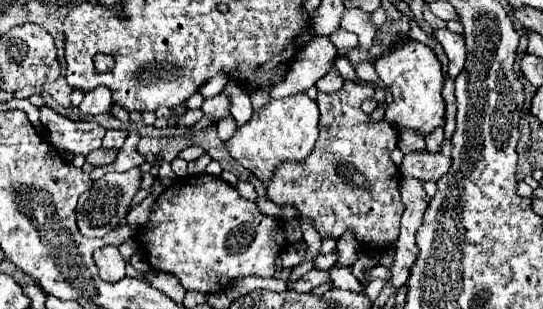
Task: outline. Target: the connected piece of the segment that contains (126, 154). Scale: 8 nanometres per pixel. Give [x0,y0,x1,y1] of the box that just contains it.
[91,130,145,180]

